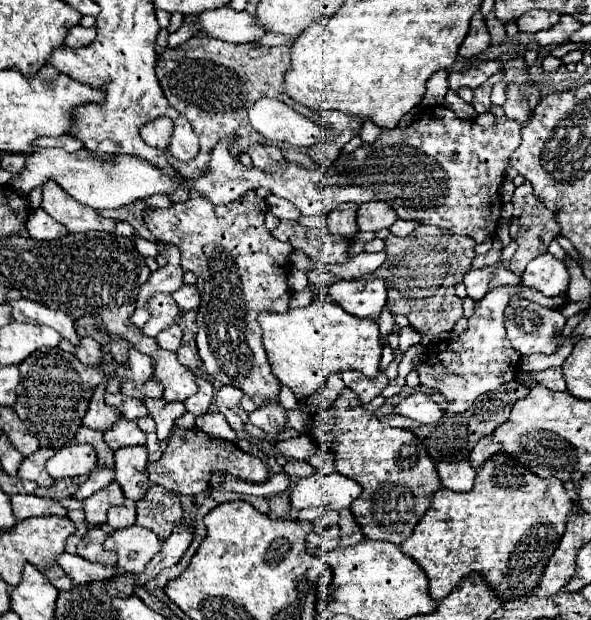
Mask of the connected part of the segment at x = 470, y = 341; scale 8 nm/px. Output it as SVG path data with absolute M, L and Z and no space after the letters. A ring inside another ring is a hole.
M503 286L491 290L481 302L475 304L475 314L469 320L469 328L463 336L455 340L443 340L441 344L435 344L429 348L429 358L415 366L415 370L421 376L421 384L427 388L433 388L441 392L447 401L445 413L463 413L468 410L475 398L499 388L505 382L515 380L515 374L519 370L521 354L509 346L509 340L505 336L505 308L511 298L518 296L528 299L543 307L553 309L563 308L567 302L567 296L545 297L535 288L525 286ZM455 352L455 372L449 372L449 366L445 366L443 354Z

